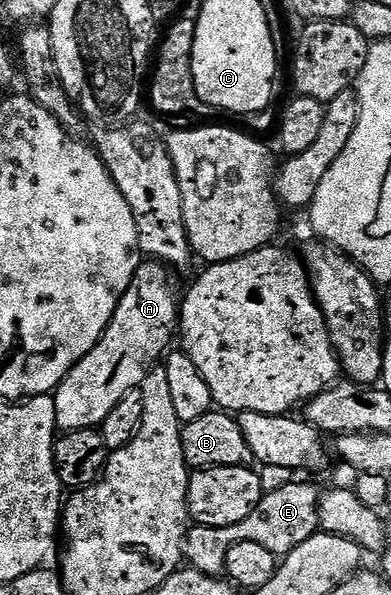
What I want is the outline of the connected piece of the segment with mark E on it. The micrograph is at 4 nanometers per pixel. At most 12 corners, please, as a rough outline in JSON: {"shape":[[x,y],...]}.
{"shape":[[299,479],[263,492],[232,527],[194,525],[184,557],[225,570],[228,547],[260,543],[281,559],[319,532],[320,489]]}

